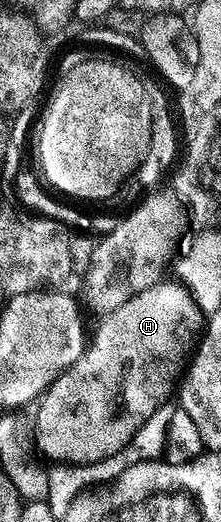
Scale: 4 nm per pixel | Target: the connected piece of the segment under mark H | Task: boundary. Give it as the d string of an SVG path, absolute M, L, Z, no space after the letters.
M162 281L153 287L149 287L147 291L141 291L138 295L133 295L128 301L124 301L124 305L120 305L114 311L111 311L101 322L102 324L95 331L93 328L92 342L87 346L84 354L68 370L62 372L57 381L38 399L39 416L36 417L35 421L33 446L44 458L51 459L49 461L51 464L81 465L95 463L101 459L112 457L117 451L127 447L132 441L136 429L140 429L140 425L144 425L144 421L148 421L148 417L152 417L152 413L156 413L159 405L171 398L172 392L175 390L176 384L187 366L188 356L196 343L194 327L201 328L203 326L204 315L203 312L199 311L198 304L190 298L189 294L177 282L171 281L171 283L168 283L168 281Z

